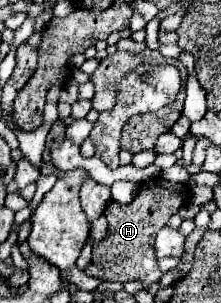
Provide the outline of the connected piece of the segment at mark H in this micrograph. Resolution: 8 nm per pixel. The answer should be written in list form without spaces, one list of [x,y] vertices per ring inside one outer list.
[[[152,178],[140,184],[138,194],[130,204],[118,204],[112,200],[104,210],[104,216],[108,220],[108,234],[100,244],[92,248],[92,260],[84,272],[88,276],[112,282],[158,282],[162,278],[162,272],[158,270],[158,260],[154,256],[154,234],[158,234],[158,230],[166,226],[168,218],[176,214],[178,208],[188,202],[188,198],[190,190],[186,184],[174,184],[164,178]]]

